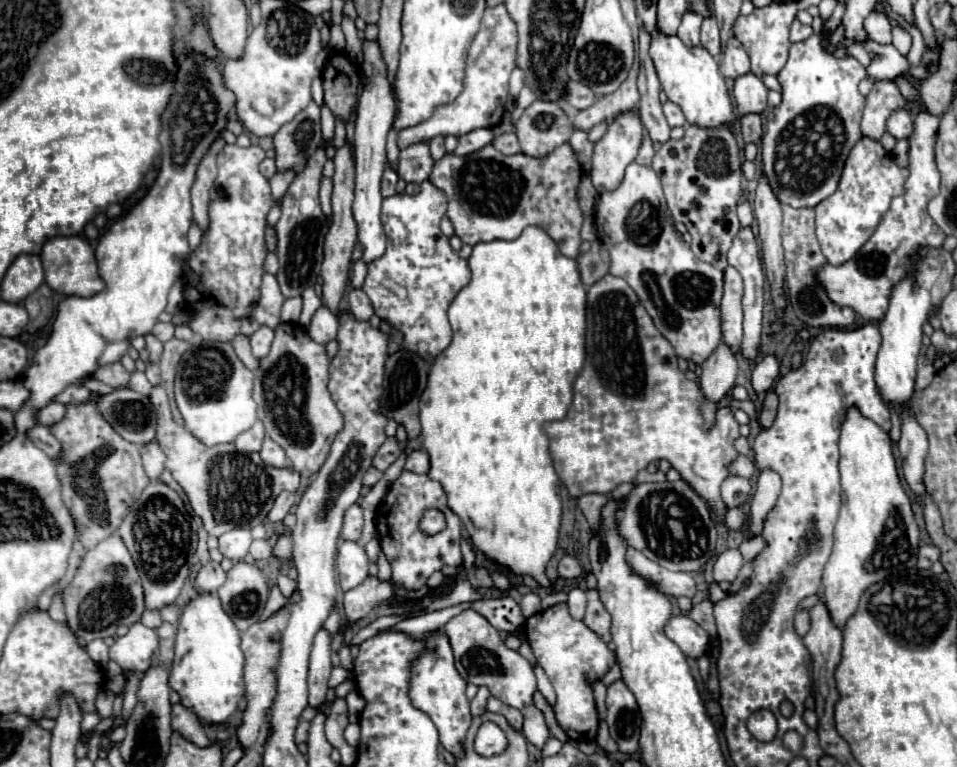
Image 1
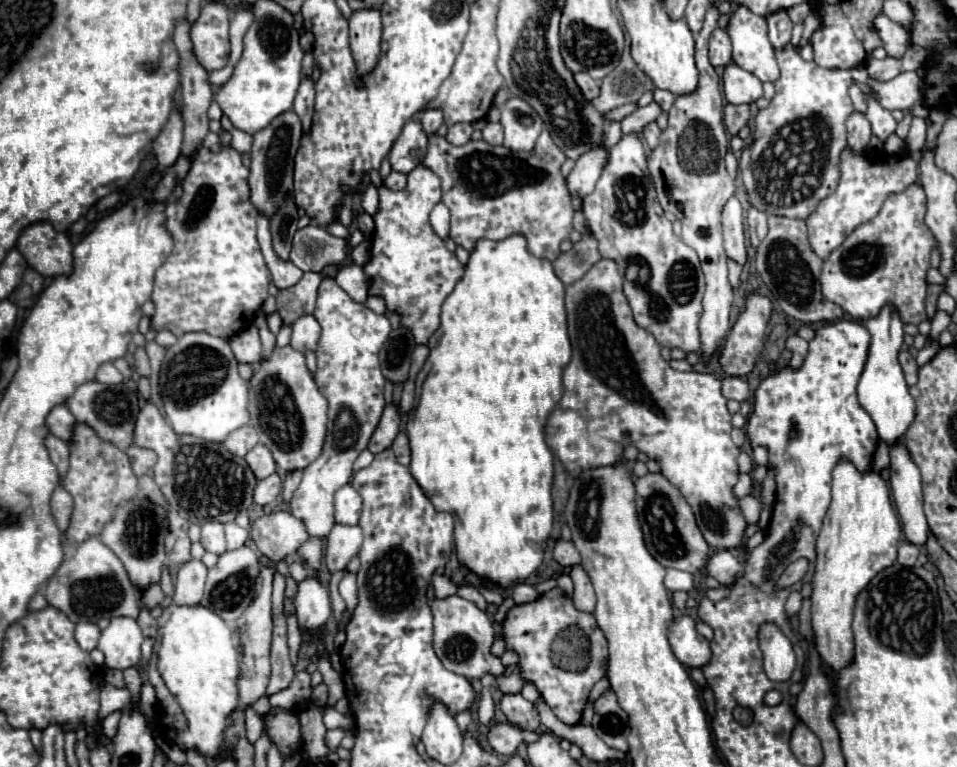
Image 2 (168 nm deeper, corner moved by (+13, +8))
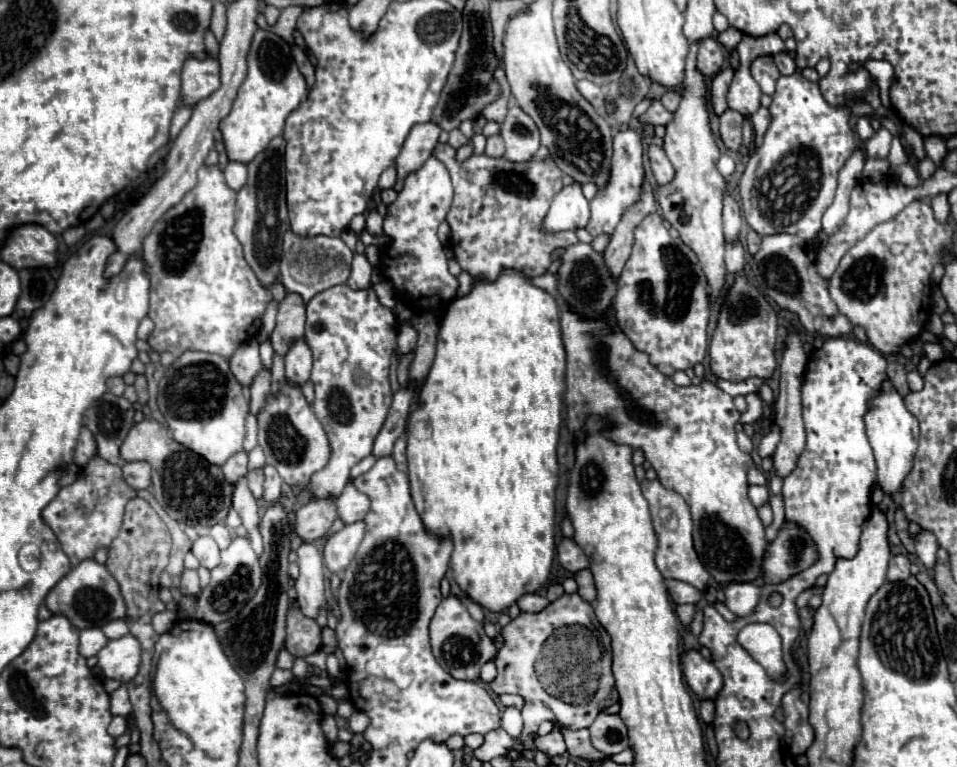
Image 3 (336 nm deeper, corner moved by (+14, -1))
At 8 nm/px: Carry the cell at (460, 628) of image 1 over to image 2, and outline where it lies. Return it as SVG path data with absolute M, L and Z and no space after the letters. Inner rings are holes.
M448 596L444 600L432 600L434 614L434 652L444 664L446 670L462 674L470 680L482 678L486 672L498 676L504 672L500 658L490 654L490 646L494 642L494 626L486 612L482 612L476 604L460 598Z

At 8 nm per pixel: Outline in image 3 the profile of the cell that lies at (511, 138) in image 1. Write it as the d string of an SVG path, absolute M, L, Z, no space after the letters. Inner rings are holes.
M491 135L491 137L487 137L485 155L489 155L489 157L503 157L503 151L505 151L505 147L503 147L501 135Z

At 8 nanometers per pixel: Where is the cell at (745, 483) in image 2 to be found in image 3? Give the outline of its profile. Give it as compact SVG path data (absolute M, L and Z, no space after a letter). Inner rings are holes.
M749 485L749 499L755 507L761 507L763 503L769 501L769 489L761 485Z

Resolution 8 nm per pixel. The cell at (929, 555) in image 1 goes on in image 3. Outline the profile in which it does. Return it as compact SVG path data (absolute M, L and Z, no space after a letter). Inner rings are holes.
M895 555L895 557L891 557L891 561L889 561L889 571L887 571L887 579L889 579L889 581L907 579L907 577L911 575L909 567L911 567L909 557L905 557L905 555Z

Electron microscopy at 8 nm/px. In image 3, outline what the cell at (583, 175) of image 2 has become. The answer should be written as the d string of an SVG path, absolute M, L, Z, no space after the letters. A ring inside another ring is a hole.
M581 183L563 187L553 199L551 209L543 221L545 231L567 231L585 227L589 221L589 201L581 191Z

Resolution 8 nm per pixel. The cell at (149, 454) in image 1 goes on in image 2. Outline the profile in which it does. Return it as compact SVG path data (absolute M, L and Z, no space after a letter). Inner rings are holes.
M134 444L130 448L126 448L126 456L130 458L130 464L132 464L132 470L136 476L148 474L156 464L156 454L152 450L146 450L146 448L140 448Z

